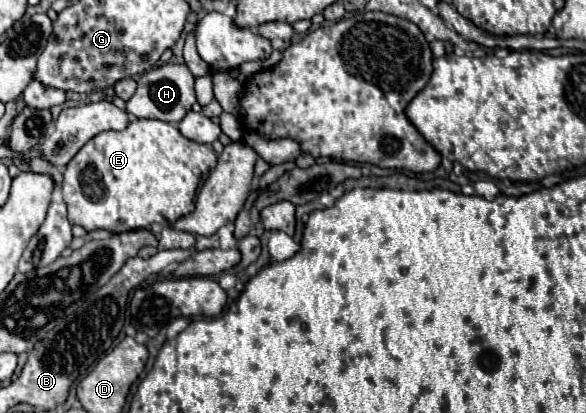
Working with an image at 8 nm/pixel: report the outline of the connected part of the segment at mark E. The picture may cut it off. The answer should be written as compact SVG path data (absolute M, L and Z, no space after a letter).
M134 120L128 128L120 132L100 132L90 138L78 154L68 162L62 180L62 196L68 206L70 224L78 224L84 230L112 230L112 232L128 232L134 228L148 228L152 224L174 222L180 216L186 216L194 210L196 190L202 178L214 170L216 154L212 146L192 142L180 134L180 130L162 120Z

